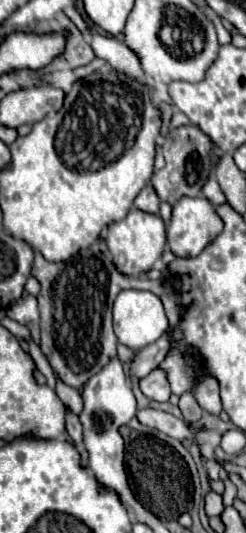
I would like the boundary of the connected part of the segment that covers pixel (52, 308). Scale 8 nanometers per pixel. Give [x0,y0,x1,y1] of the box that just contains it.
[32,246,176,388]

